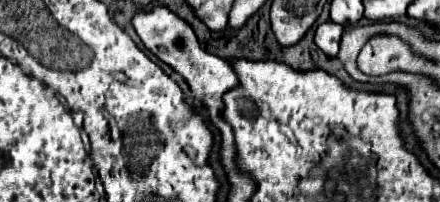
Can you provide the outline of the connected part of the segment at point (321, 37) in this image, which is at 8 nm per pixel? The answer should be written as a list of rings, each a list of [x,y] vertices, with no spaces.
[[[324,22],[316,28],[316,36],[314,42],[316,46],[328,54],[328,56],[336,56],[338,54],[338,46],[340,46],[340,36],[344,32],[344,26],[338,26],[334,22]]]

